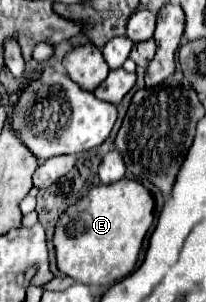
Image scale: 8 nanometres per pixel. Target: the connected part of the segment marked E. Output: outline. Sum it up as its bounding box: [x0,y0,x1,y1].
[53,151,155,285]

